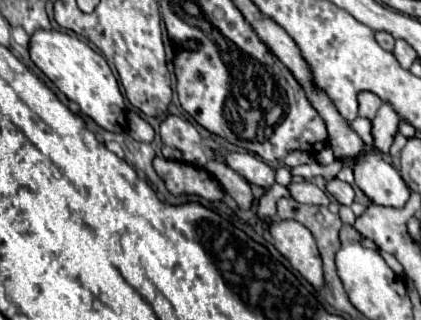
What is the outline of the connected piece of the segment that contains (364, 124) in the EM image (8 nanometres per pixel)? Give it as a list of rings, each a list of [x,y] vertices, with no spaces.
[[[357,117],[353,123],[351,123],[351,127],[365,139],[365,141],[369,141],[371,143],[371,121],[369,119],[363,119],[363,117]]]

